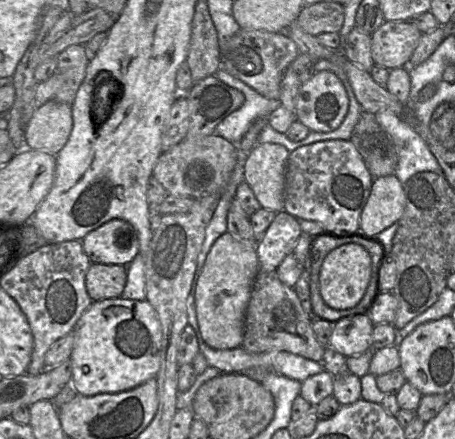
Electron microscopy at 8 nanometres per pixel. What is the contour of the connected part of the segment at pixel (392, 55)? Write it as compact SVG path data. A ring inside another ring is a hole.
M411 21L383 22L371 35L371 56L374 65L388 70L408 67L421 35L421 31Z

